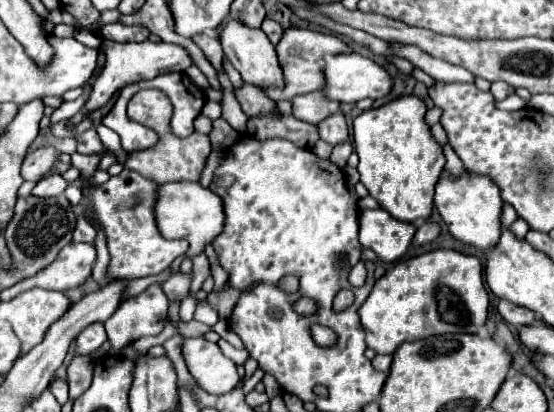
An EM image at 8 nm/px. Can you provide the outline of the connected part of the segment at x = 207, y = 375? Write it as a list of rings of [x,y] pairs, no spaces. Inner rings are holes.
[[[186,338],[182,354],[198,386],[210,394],[226,394],[240,380],[236,364],[220,352],[218,344],[206,338]]]

